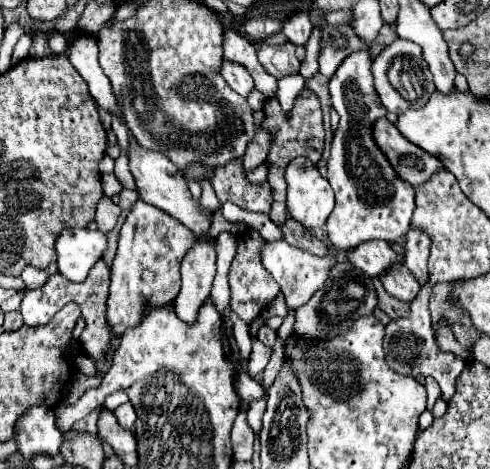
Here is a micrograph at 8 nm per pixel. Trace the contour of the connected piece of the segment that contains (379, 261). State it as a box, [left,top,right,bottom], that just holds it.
[347,240,403,276]

